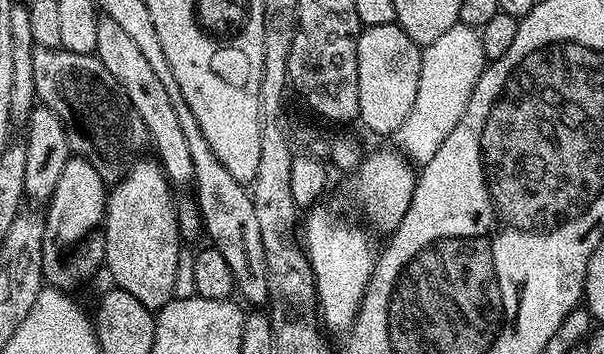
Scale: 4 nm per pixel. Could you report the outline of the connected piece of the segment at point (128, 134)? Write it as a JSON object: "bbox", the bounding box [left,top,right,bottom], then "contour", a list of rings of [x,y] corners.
{"bbox":[33,49,148,184],"contour":[[[33,49],[35,97],[61,120],[72,155],[89,160],[108,184],[120,182],[136,161],[139,149],[148,145],[147,129],[137,112],[127,105],[122,88],[109,76],[105,64],[94,54],[78,54],[65,49]]]}

